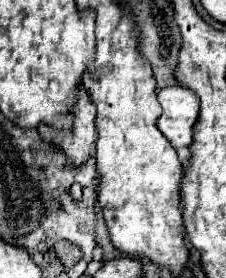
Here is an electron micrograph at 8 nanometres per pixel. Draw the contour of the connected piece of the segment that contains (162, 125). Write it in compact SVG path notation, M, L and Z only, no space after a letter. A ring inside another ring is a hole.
M167 86L157 92L157 100L163 108L157 118L157 128L175 148L189 146L191 128L199 114L199 100L195 100L195 94L183 86Z

